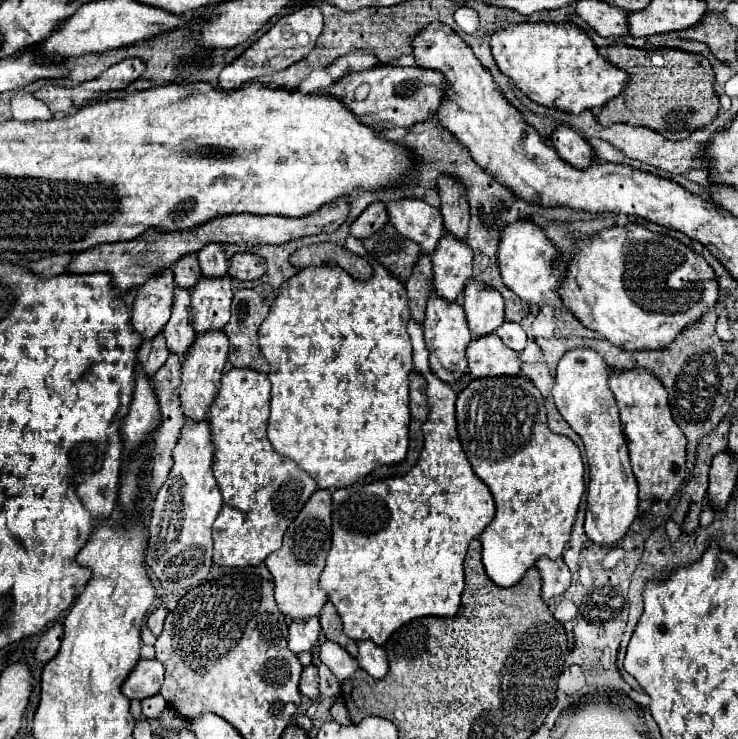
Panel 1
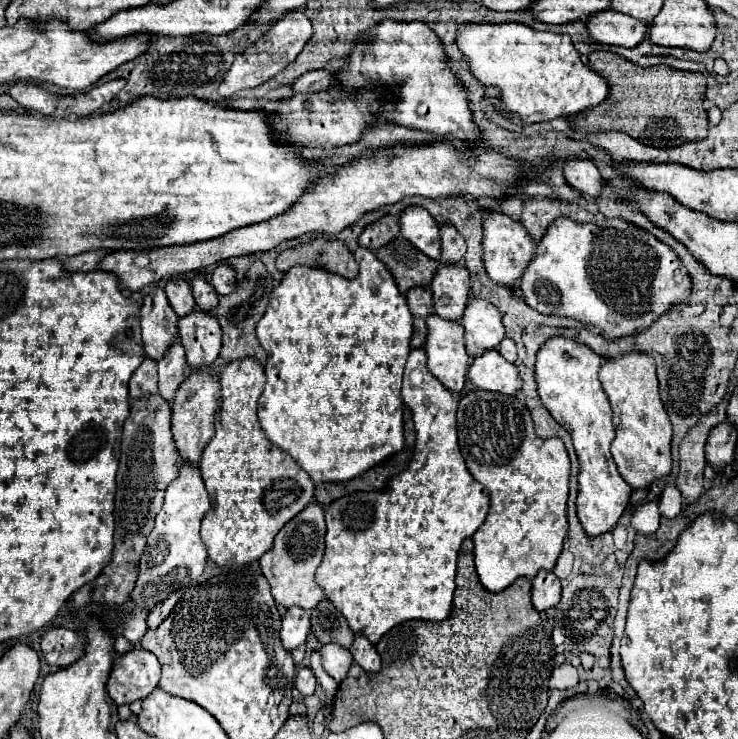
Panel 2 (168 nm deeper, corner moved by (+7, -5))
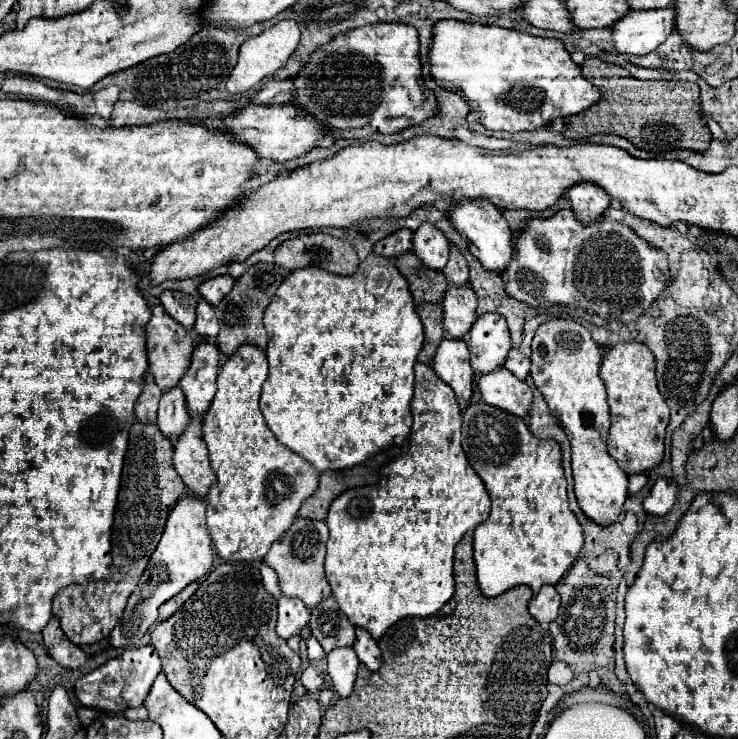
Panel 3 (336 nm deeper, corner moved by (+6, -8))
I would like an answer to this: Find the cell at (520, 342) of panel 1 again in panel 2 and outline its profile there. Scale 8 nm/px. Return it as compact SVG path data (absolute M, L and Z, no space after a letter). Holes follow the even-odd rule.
M504 338L504 340L500 342L498 350L500 350L500 354L502 354L508 362L516 362L516 344L514 344L512 338Z

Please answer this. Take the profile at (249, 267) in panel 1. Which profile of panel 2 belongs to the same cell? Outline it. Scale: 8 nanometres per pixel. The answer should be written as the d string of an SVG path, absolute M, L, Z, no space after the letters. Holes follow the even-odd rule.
M218 264L216 270L212 272L212 286L220 296L230 294L236 288L236 270L228 264Z

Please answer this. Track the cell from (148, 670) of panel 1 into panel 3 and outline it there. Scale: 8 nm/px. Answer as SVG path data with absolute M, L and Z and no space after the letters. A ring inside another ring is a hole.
M153 645L125 649L123 655L115 657L115 659L107 661L105 665L93 669L91 673L79 677L73 685L75 699L83 707L93 707L93 709L109 711L109 713L121 713L127 707L139 707L143 703L143 699L147 697L159 671L161 671L161 659Z

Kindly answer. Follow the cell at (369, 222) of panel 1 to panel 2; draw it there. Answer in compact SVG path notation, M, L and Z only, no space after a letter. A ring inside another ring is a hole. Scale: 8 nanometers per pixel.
M386 214L362 230L358 244L376 252L380 246L390 242L390 238L396 238L396 236L398 236L398 218L392 214Z

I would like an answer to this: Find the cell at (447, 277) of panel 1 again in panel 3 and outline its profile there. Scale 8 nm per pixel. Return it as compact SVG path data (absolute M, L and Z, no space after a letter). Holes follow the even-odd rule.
M451 287L443 299L445 329L455 339L465 339L477 315L477 295L471 287Z

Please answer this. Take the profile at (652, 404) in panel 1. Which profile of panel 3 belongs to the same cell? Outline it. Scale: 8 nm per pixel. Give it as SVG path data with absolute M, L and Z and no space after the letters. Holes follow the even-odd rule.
M639 341L609 347L603 355L599 375L607 387L607 403L611 409L611 429L607 437L609 455L627 475L651 471L663 459L663 439L669 423L669 407L657 389L653 353Z

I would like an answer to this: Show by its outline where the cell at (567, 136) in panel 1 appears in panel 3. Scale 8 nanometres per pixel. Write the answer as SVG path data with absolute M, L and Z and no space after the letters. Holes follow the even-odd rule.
M581 183L581 185L573 185L567 191L567 197L571 199L571 209L575 213L575 217L579 217L581 223L591 223L603 217L605 209L609 207L609 195L593 185L593 183Z

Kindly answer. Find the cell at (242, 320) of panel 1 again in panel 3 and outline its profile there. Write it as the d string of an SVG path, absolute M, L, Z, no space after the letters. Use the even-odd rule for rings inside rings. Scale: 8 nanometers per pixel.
M255 263L235 281L231 293L227 297L223 297L223 301L215 307L215 313L217 313L217 319L221 325L217 345L225 355L233 355L235 349L243 343L251 343L261 349L267 347L267 333L265 333L261 319L263 319L263 311L267 309L267 305L269 305L273 293L277 291L277 287L281 285L281 281L283 281L283 275L277 265Z

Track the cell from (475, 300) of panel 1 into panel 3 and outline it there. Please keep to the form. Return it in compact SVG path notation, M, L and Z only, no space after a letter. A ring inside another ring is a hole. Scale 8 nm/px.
M499 313L481 315L465 341L471 351L471 367L483 375L503 367L507 353L511 351L509 329Z

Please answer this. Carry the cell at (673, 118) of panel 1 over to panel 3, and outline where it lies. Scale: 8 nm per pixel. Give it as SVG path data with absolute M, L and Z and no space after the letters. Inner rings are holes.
M609 77L609 79L589 79L599 91L601 99L587 111L579 115L571 115L565 119L563 137L567 139L585 139L595 133L613 133L631 141L637 149L651 151L651 153L667 153L673 149L691 149L703 151L711 143L711 133L701 117L701 101L699 101L699 87L689 81L639 81L633 77Z

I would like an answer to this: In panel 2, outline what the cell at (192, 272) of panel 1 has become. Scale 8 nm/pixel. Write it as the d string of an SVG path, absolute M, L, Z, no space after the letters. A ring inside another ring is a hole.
M180 276L180 278L168 280L166 286L164 286L164 292L166 292L168 300L170 300L170 306L174 308L174 312L176 312L178 316L188 314L190 310L194 310L196 302L194 302L192 288L190 288L190 284L186 282L186 278Z

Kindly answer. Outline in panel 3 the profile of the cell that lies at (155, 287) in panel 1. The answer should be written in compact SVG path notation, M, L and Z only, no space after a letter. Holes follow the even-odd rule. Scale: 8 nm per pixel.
M161 305L153 307L153 315L147 323L147 357L149 357L149 373L153 375L161 391L169 391L179 385L179 379L185 375L191 363L193 345L195 339L173 317L169 317Z

